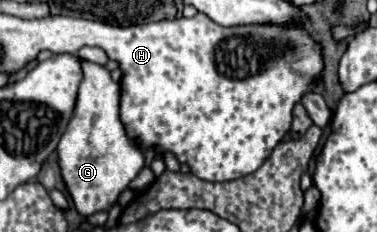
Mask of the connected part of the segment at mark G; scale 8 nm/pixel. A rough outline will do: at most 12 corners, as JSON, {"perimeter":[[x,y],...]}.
{"perimeter":[[83,60],[59,140],[77,212],[117,204],[145,158],[119,120],[121,86]]}

